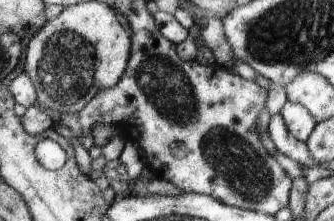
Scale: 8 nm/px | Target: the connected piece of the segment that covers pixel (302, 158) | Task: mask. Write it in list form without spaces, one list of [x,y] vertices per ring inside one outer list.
[[[280,114],[271,116],[271,122],[269,122],[268,126],[268,134],[279,153],[299,163],[299,165],[302,165],[305,162],[315,164],[315,160],[311,158],[309,148],[307,148],[303,142],[296,140],[289,134]]]

